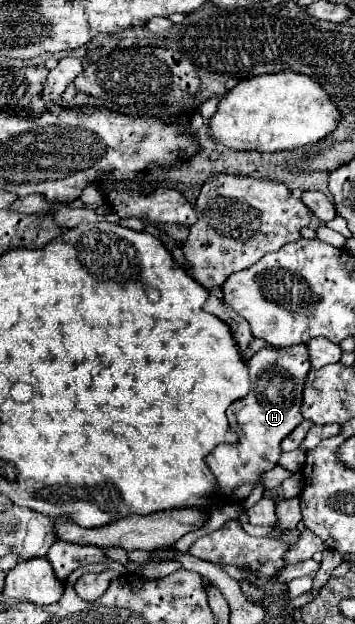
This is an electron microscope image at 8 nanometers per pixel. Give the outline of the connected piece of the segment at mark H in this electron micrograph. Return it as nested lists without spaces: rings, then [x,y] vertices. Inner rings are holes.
[[[291,345],[283,349],[265,347],[249,359],[249,381],[251,391],[245,399],[233,403],[227,411],[229,425],[241,427],[241,439],[237,445],[219,445],[207,463],[215,471],[219,489],[227,497],[245,499],[259,477],[277,465],[281,455],[281,441],[303,421],[303,385],[311,369],[307,345]]]

